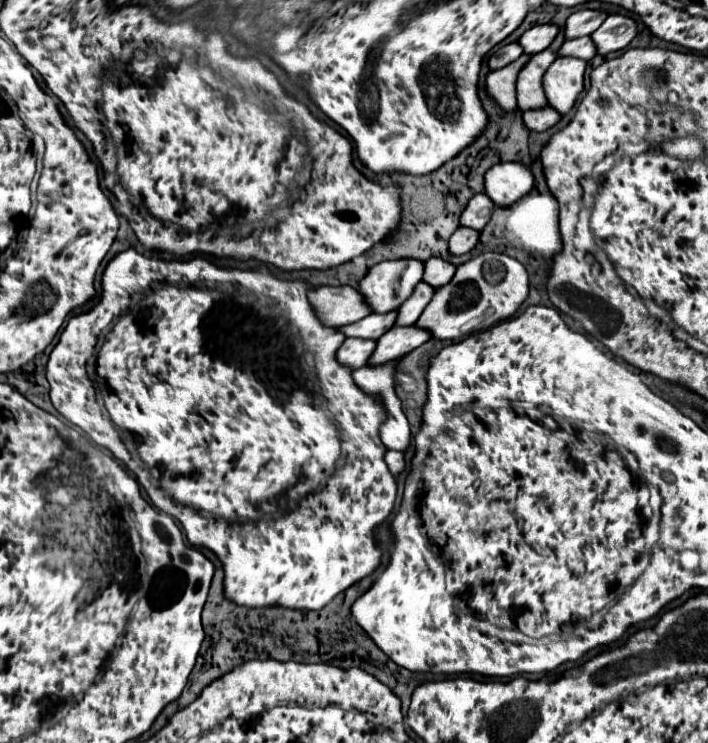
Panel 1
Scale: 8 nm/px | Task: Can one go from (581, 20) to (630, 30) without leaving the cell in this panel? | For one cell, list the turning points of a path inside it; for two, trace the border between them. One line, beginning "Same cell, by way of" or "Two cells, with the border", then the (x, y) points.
Two cells, with the border (590, 36), (600, 25), (602, 25), (602, 23), (606, 20), (606, 17), (608, 17), (608, 14)

